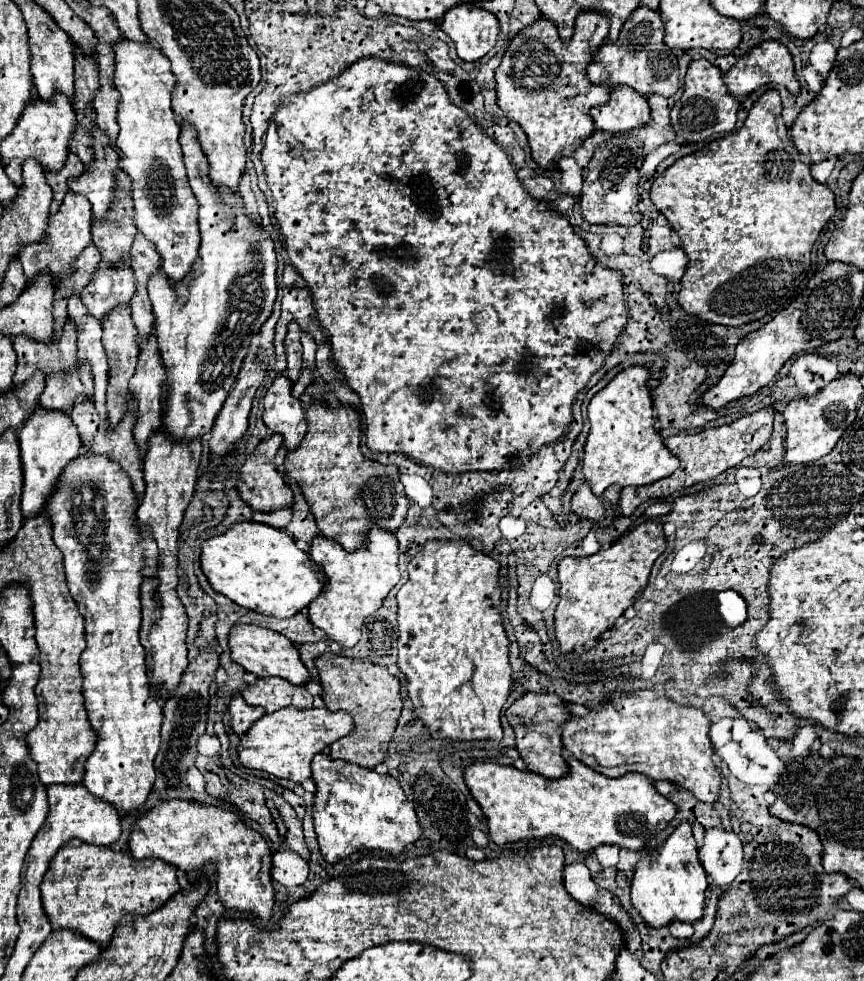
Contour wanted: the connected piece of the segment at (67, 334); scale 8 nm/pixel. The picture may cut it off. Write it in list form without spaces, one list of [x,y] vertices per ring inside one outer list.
[[[72,322],[64,326],[64,334],[52,344],[32,344],[32,340],[14,340],[18,354],[18,368],[14,374],[14,388],[20,388],[34,372],[50,376],[54,372],[70,372],[76,368],[76,328]]]

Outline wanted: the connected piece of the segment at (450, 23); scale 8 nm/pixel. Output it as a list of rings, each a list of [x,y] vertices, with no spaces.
[[[470,4],[450,8],[444,14],[440,28],[452,38],[456,52],[464,62],[476,62],[488,54],[496,46],[500,34],[498,18]]]

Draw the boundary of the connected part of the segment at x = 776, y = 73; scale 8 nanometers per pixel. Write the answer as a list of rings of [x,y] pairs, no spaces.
[[[774,40],[762,42],[762,44],[754,46],[748,54],[740,56],[738,62],[724,74],[724,82],[728,86],[728,92],[734,98],[744,98],[744,96],[756,92],[760,86],[784,86],[790,94],[800,92],[800,84],[794,76],[792,56],[790,56],[786,46],[782,46],[780,42],[774,42]]]

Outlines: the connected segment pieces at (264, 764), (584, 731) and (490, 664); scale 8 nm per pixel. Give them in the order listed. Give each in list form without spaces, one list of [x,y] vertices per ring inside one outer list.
[[[282,708],[274,714],[264,714],[240,740],[238,756],[248,768],[264,770],[276,778],[302,782],[310,778],[310,762],[332,742],[348,736],[354,730],[354,720],[346,712],[330,712],[326,708]]]
[[[654,686],[650,690],[638,690],[632,694],[614,694],[612,704],[608,704],[606,708],[592,710],[584,718],[572,716],[570,722],[562,726],[562,742],[572,756],[608,778],[620,778],[628,772],[640,772],[652,782],[668,780],[674,786],[690,790],[700,802],[714,804],[720,794],[720,774],[712,760],[714,748],[708,732],[708,716],[702,710],[674,704],[664,696],[662,686]]]
[[[430,540],[424,544],[424,548],[410,560],[408,564],[408,582],[398,590],[398,668],[406,676],[408,682],[408,696],[414,704],[416,716],[422,720],[422,724],[430,730],[432,738],[450,738],[450,740],[490,740],[490,742],[502,742],[504,730],[500,724],[500,712],[506,704],[506,698],[512,688],[512,668],[508,662],[508,638],[502,626],[500,616],[500,586],[498,586],[498,562],[490,556],[474,550],[466,542],[446,542],[446,540]]]

